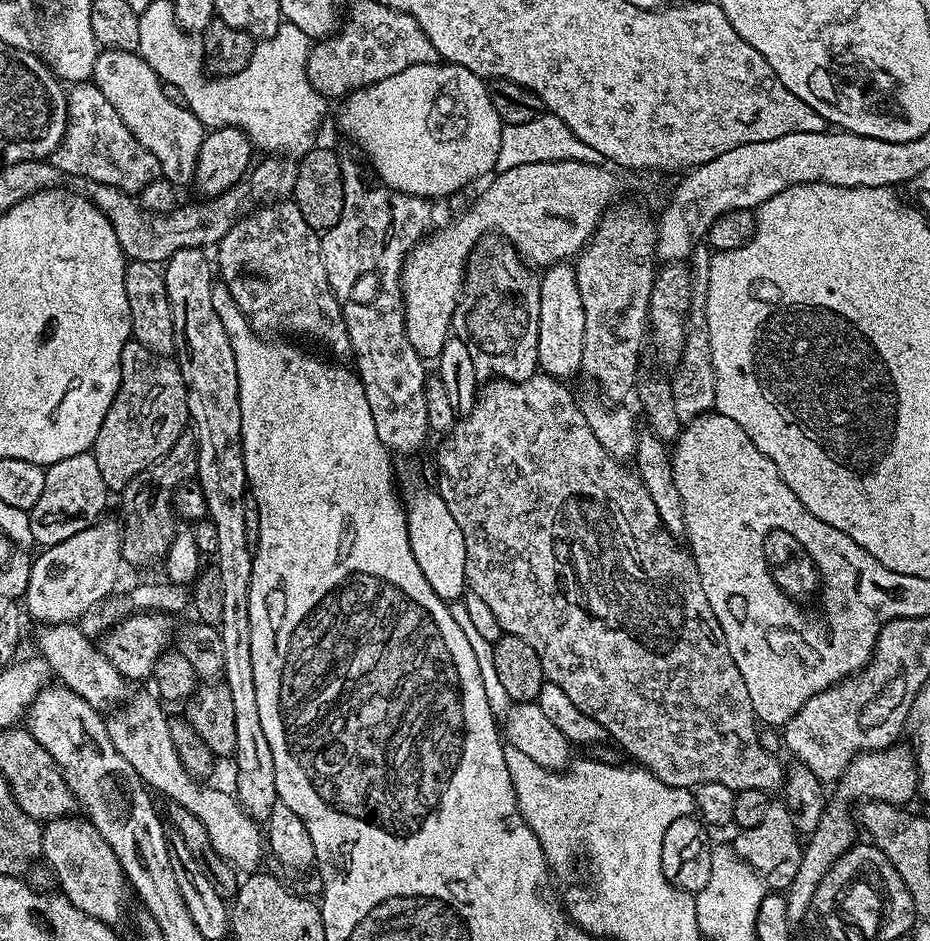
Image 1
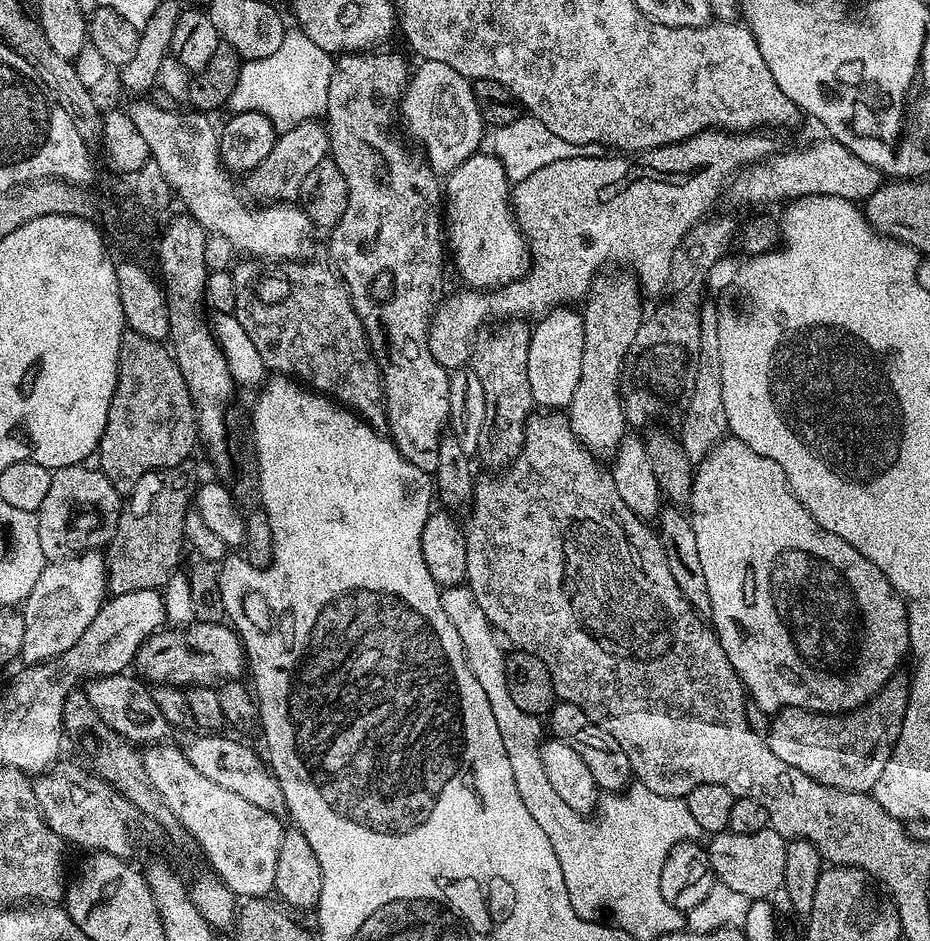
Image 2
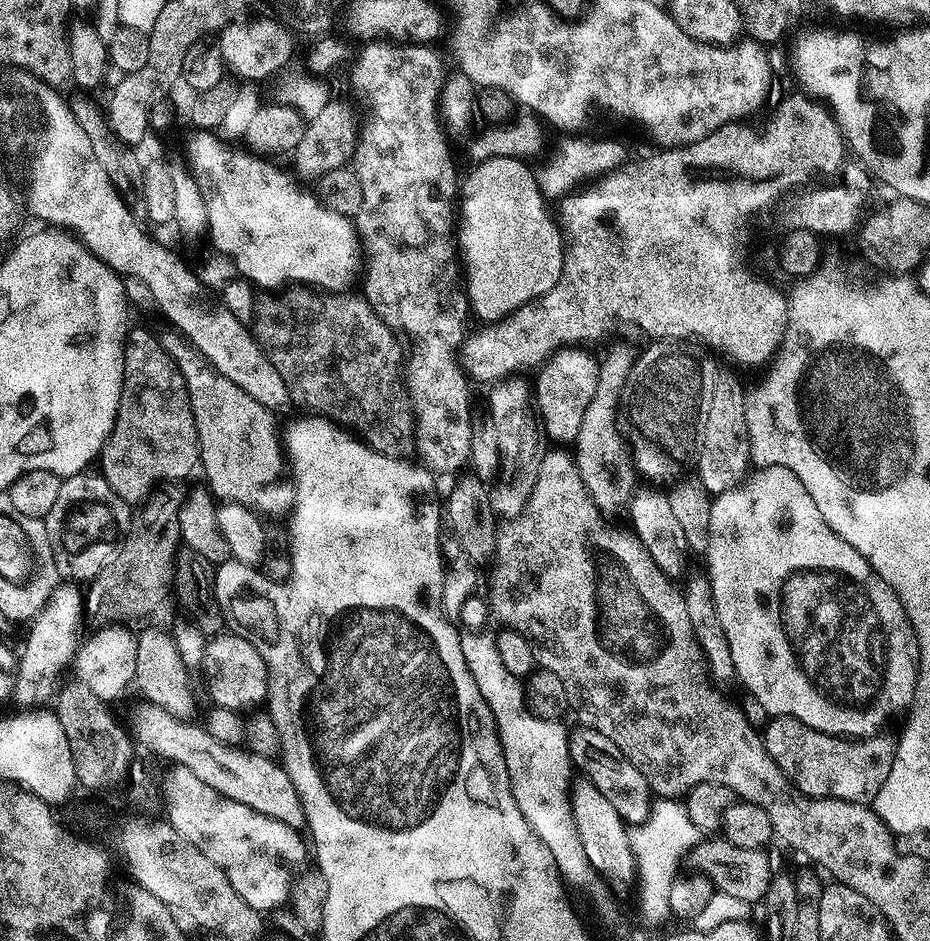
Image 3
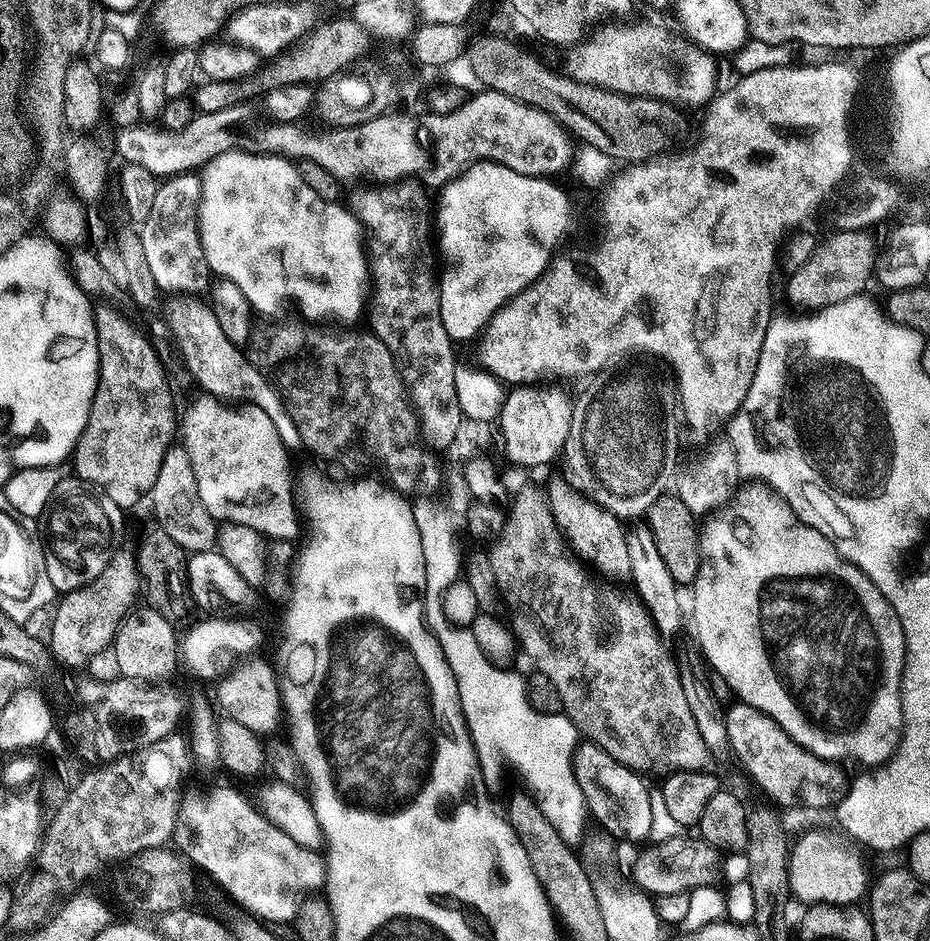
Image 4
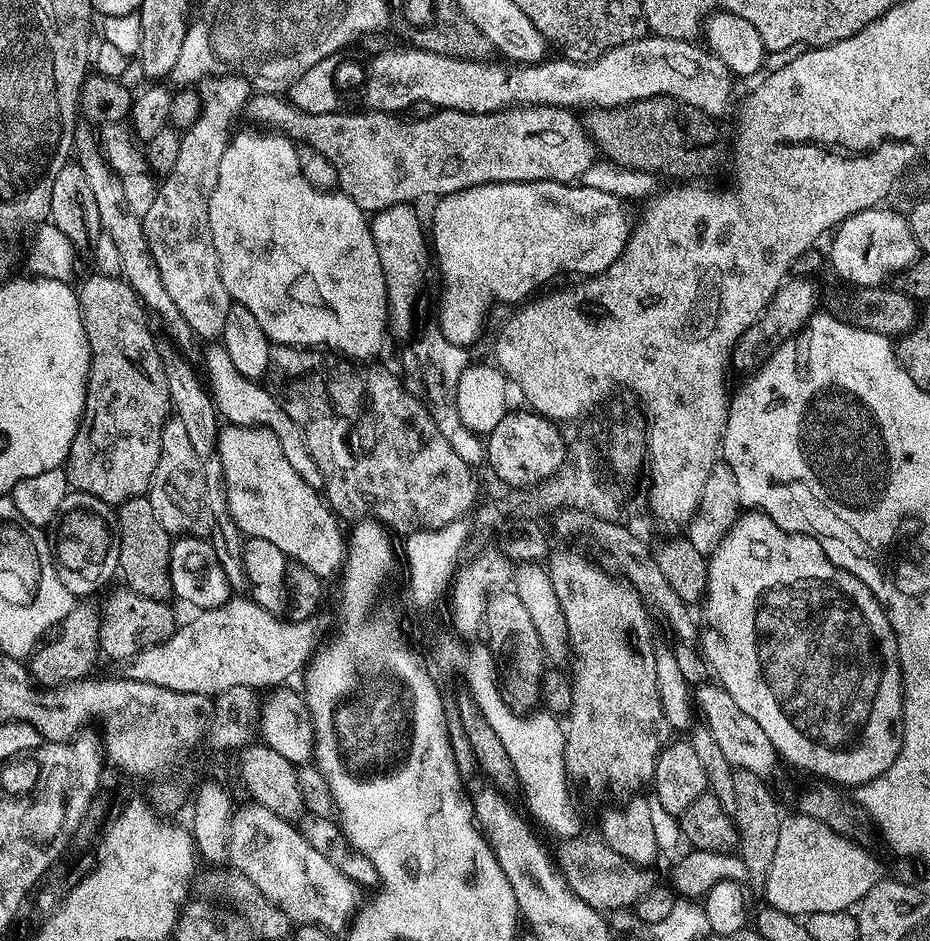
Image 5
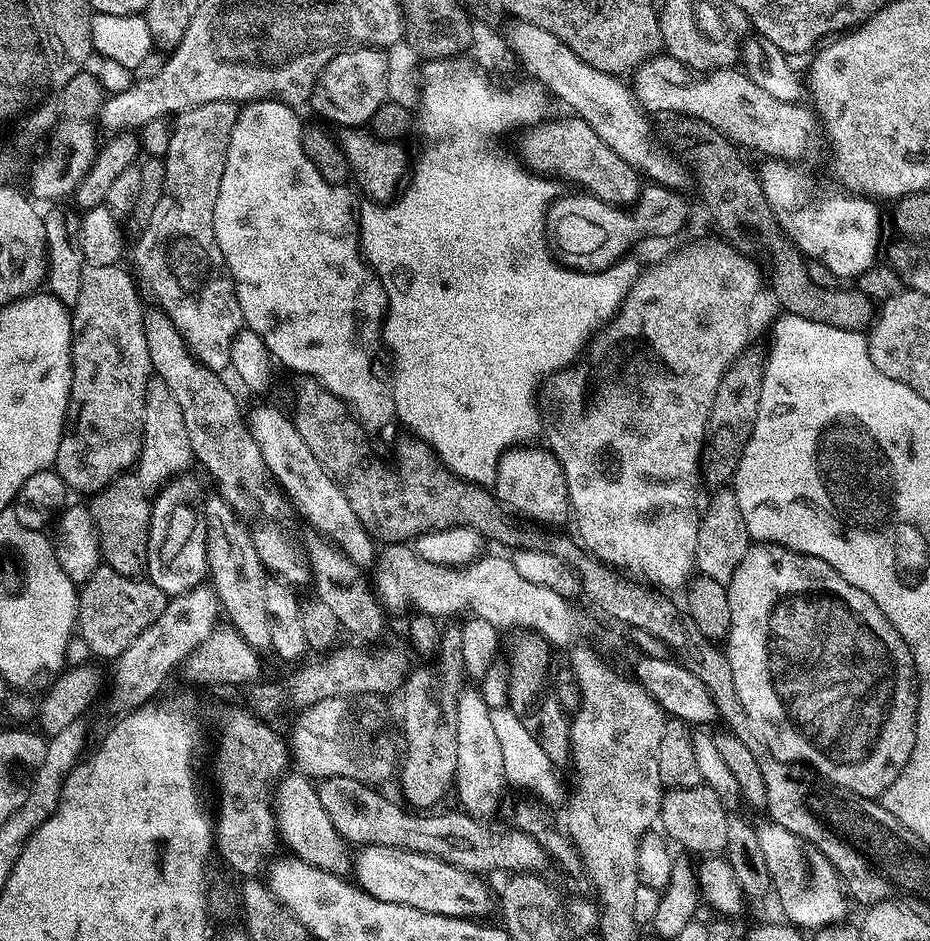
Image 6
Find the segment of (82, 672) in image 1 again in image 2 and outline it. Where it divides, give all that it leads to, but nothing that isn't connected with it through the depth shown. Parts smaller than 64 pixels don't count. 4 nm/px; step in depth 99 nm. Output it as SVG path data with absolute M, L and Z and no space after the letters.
M130 675L98 676L89 679L86 691L90 698L90 706L98 710L98 718L102 718L102 722L106 722L110 730L117 732L133 746L147 746L167 741L170 726L166 718L162 718L162 710L158 710L154 702L152 688L143 679Z

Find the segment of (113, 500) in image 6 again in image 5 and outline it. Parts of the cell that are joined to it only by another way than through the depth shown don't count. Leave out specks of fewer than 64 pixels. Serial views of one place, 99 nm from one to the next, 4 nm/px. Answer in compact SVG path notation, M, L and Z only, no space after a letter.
M147 495L135 496L134 498L130 498L129 500L124 501L123 504L119 505L118 511L116 512L116 530L118 533L118 562L120 563L118 572L121 577L124 575L123 583L127 585L127 587L131 588L133 592L142 594L146 598L150 598L151 600L167 601L169 597L172 596L172 583L169 580L168 574L168 558L170 556L170 550L172 549L172 540L170 539L170 533L167 532L167 530L158 522L158 518L154 518L154 510L150 507Z

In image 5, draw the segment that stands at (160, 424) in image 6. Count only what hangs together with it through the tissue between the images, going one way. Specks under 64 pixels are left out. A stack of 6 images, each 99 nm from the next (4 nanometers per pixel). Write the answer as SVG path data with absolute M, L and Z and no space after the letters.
M178 418L166 419L160 434L158 466L154 466L154 474L150 478L146 495L154 510L154 518L158 518L160 525L170 534L211 537L214 525L210 510L206 506L205 467L205 461L200 460L198 454L194 454L194 446L190 442L186 425Z

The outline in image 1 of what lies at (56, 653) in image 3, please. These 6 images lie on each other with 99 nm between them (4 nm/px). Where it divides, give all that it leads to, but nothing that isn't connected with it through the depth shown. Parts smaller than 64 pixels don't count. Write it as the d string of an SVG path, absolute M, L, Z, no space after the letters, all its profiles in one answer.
M101 519L90 525L86 530L74 534L74 538L66 538L61 544L49 544L43 549L39 557L33 559L30 572L30 582L26 593L28 610L26 612L36 620L41 620L44 626L55 626L58 624L71 624L79 621L79 616L84 616L99 600L104 600L112 592L116 579L120 576L122 569L122 557L120 555L120 538L122 535L122 524L119 519Z

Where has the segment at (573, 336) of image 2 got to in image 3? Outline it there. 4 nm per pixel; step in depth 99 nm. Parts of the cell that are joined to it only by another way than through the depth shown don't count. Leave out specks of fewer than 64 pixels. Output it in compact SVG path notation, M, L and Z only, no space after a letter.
M580 346L559 348L543 364L539 365L538 371L535 373L537 376L536 384L534 380L534 408L535 411L536 408L540 411L540 416L544 419L544 432L552 440L575 441L579 426L581 425L584 407L592 399L594 390L598 386L598 378L600 377L598 360L597 357L592 357L588 352L591 351L585 350Z

